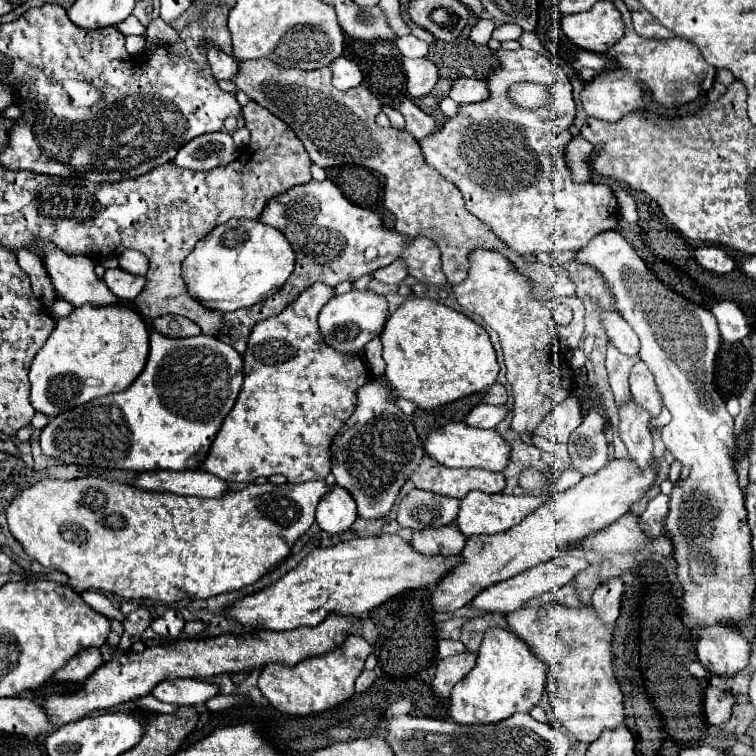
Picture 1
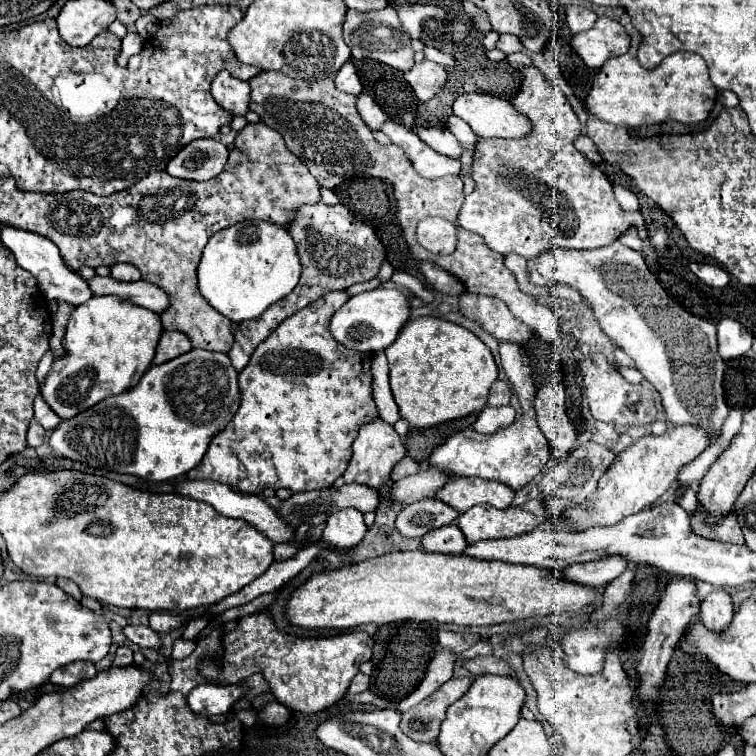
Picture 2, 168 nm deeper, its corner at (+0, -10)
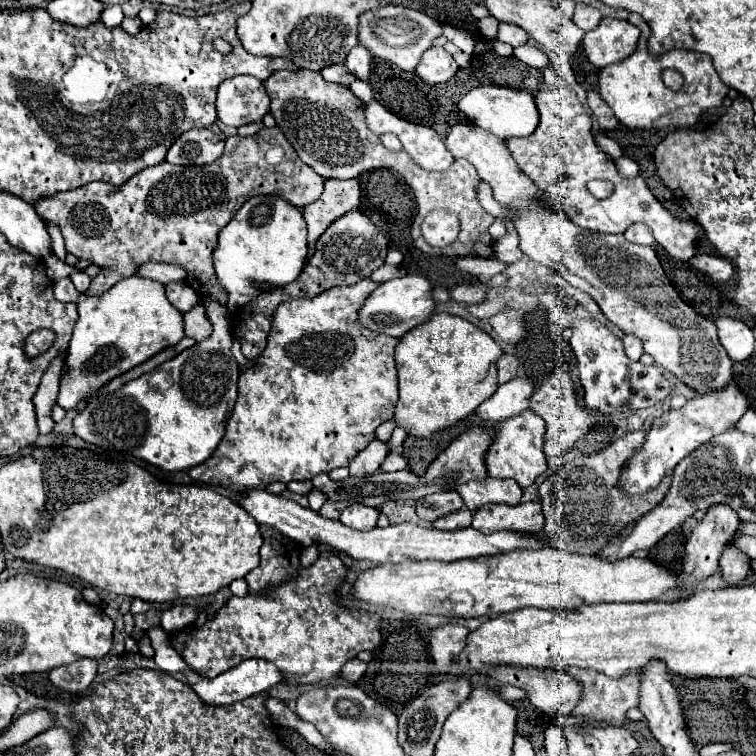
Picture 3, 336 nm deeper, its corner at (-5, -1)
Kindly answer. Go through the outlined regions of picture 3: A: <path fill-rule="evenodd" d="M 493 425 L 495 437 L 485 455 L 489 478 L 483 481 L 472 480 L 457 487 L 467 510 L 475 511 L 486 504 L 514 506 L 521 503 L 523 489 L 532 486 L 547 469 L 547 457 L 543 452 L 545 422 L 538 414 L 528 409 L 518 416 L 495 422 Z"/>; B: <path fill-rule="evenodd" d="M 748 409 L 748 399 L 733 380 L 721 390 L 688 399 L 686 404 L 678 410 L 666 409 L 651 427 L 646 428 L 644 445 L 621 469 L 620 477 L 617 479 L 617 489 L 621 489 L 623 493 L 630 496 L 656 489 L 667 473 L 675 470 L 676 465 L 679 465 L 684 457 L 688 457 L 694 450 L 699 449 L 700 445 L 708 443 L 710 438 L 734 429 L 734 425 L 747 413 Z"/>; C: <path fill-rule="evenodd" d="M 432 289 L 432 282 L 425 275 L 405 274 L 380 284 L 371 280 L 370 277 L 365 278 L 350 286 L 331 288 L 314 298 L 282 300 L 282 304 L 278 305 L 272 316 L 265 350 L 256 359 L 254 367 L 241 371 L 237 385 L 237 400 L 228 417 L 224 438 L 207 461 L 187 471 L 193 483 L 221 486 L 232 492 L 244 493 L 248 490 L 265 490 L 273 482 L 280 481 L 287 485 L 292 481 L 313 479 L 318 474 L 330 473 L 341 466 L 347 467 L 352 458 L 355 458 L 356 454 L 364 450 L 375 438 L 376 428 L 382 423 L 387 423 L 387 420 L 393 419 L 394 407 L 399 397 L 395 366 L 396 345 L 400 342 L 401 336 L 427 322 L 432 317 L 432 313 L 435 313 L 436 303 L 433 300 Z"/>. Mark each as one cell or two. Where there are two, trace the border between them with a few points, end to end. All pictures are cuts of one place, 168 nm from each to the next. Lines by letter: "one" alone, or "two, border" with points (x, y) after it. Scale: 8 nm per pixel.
A: two, border (489, 477), (510, 478), (522, 489)
B: one
C: two, border (379, 284), (360, 307), (359, 322), (374, 332), (384, 332), (400, 338)

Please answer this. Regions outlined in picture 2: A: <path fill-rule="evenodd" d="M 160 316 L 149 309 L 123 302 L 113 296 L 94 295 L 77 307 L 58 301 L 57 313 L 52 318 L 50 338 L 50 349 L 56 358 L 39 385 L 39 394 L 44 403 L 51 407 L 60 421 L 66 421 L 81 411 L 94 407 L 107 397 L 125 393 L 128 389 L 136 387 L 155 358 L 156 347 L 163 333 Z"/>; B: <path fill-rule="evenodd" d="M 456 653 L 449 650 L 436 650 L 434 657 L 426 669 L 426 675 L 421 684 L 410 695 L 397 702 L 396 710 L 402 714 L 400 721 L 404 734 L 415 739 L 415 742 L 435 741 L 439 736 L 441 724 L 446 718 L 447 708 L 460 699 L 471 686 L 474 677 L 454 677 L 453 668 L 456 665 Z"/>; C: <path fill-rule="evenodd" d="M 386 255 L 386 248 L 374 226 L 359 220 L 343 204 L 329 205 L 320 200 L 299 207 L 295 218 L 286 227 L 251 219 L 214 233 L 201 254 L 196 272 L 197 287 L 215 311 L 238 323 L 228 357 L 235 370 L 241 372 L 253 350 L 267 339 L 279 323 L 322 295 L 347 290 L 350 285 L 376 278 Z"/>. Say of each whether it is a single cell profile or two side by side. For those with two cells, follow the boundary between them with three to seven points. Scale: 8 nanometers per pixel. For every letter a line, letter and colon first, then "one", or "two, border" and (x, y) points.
A: two, border (74, 307), (69, 313), (61, 339), (63, 352), (56, 357)
B: two, border (453, 677), (448, 678), (426, 697), (401, 713)
C: two, border (286, 227), (300, 262), (298, 280), (289, 294), (274, 302), (257, 317), (238, 323)

